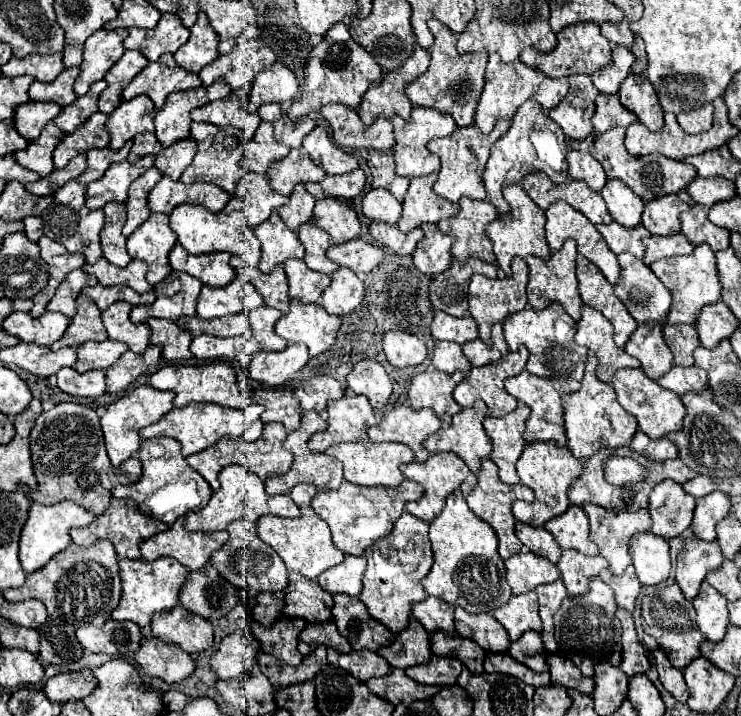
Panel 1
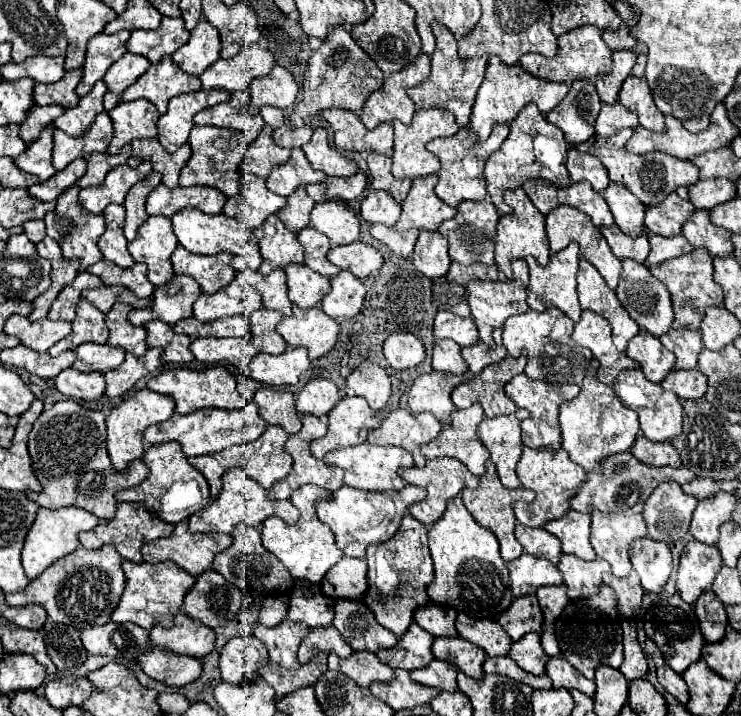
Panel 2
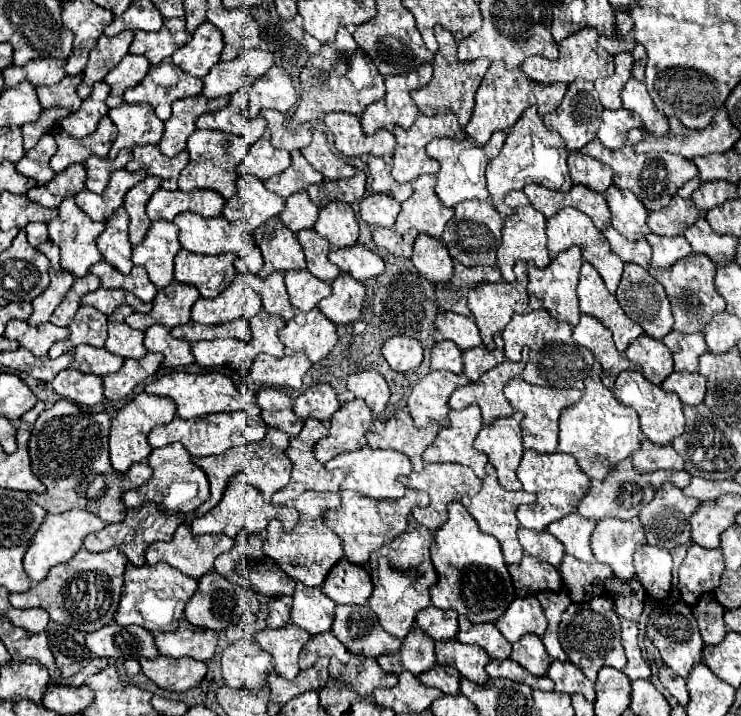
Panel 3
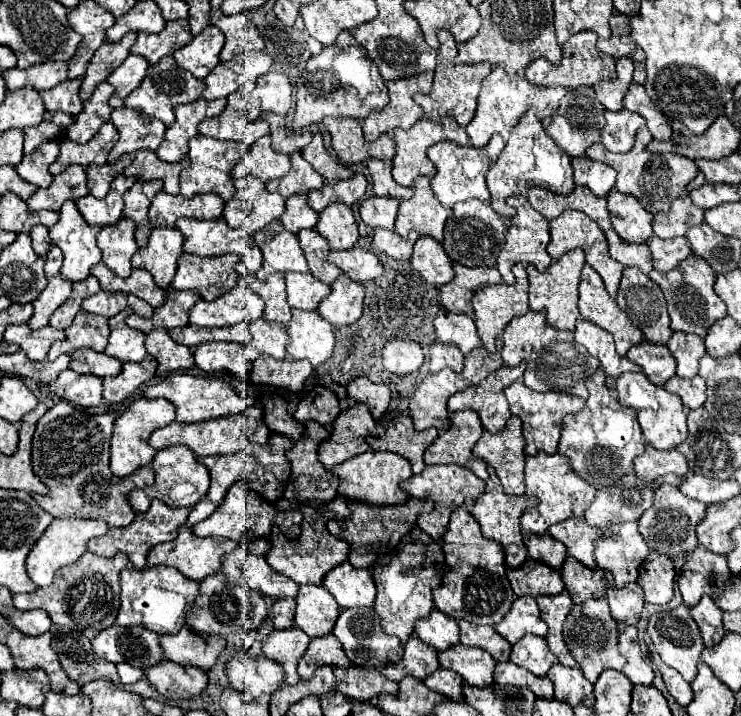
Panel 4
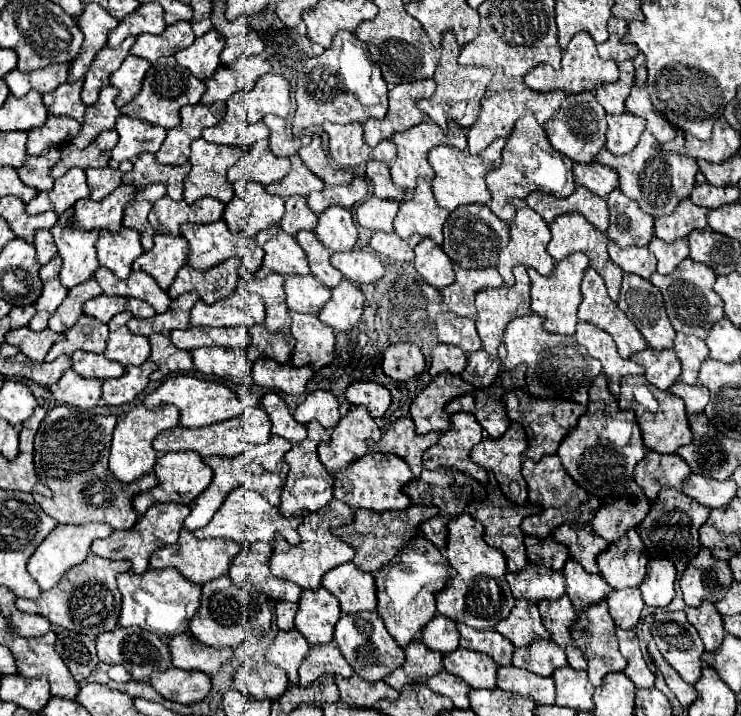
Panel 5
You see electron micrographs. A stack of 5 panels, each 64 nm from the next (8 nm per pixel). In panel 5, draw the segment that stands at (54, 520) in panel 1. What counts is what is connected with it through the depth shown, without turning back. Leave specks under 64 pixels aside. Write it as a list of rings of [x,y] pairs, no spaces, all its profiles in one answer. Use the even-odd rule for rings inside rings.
[[[92,522],[92,524],[56,524],[56,528],[50,532],[50,536],[46,536],[42,540],[42,544],[36,548],[36,552],[30,556],[28,560],[28,572],[30,576],[38,582],[38,586],[42,590],[50,590],[54,588],[60,578],[64,576],[64,572],[76,564],[80,564],[88,552],[90,552],[90,544],[96,538],[106,538],[112,534],[112,528],[104,522]]]

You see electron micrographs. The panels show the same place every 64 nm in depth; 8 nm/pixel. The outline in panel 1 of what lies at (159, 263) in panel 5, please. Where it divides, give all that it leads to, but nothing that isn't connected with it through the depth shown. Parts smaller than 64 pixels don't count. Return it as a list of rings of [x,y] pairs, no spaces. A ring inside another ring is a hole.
[[[150,214],[150,218],[128,236],[126,248],[132,258],[140,258],[148,264],[146,280],[156,286],[172,272],[168,254],[174,244],[176,234],[170,228],[168,214]]]

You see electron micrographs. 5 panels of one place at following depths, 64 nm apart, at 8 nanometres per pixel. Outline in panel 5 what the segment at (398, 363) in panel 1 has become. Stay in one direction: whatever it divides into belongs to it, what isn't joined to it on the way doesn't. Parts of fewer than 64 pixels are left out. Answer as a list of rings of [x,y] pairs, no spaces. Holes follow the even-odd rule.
[[[410,342],[390,344],[382,352],[382,370],[390,378],[406,382],[424,370],[424,354]]]

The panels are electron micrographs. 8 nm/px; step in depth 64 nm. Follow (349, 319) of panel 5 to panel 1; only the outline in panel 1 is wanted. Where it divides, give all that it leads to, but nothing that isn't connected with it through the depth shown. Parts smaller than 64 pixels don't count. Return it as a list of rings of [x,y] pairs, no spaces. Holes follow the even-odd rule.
[[[338,268],[332,274],[330,286],[322,292],[322,306],[326,312],[344,316],[354,312],[364,298],[364,284],[350,268]]]

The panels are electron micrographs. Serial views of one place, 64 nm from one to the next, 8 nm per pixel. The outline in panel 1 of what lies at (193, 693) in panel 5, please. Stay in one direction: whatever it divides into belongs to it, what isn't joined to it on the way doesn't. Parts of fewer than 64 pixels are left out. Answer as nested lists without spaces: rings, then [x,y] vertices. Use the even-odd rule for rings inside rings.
[[[142,634],[134,658],[148,676],[162,678],[170,684],[188,678],[194,670],[194,660],[188,652],[180,652],[176,644],[164,644],[164,640],[156,640],[150,634]]]

